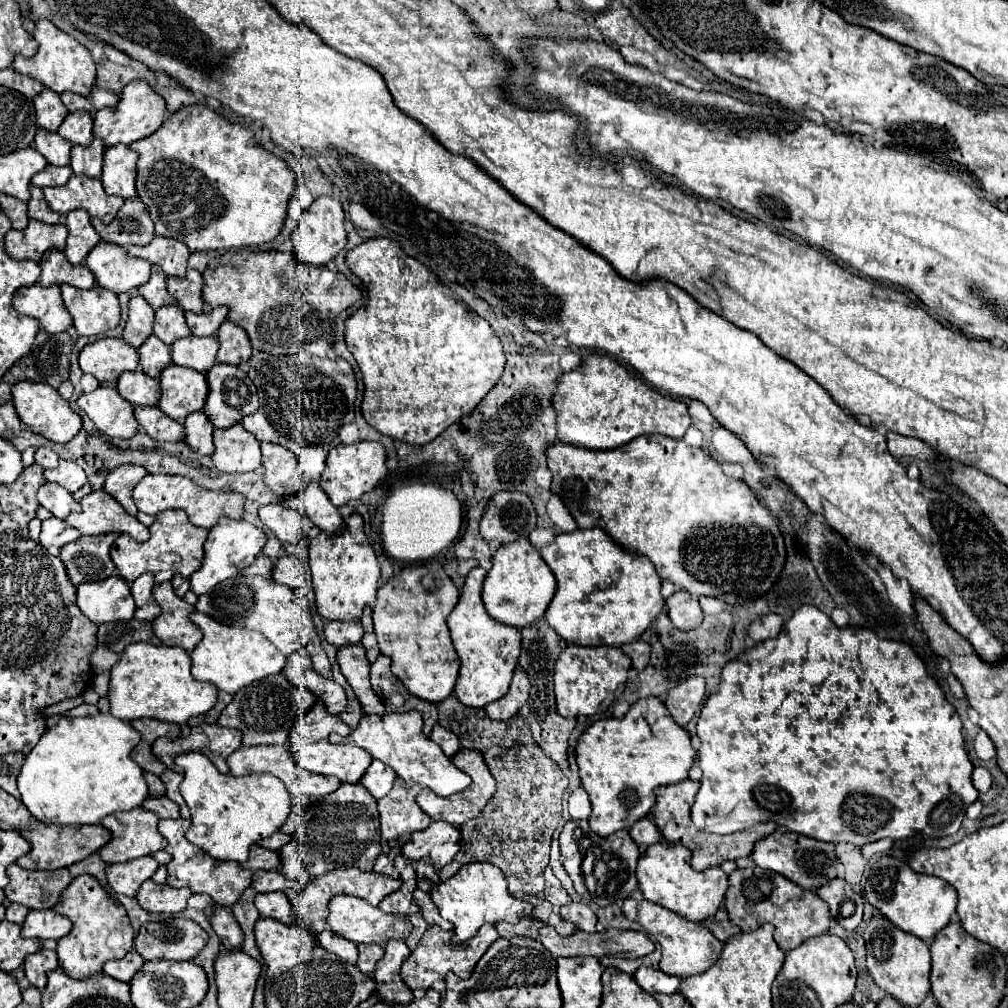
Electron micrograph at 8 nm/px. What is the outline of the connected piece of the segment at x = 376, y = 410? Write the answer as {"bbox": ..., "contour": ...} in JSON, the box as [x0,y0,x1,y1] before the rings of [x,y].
{"bbox":[345,237,505,445],"contour":[[[375,237],[375,239],[367,239],[363,241],[361,245],[353,247],[347,255],[345,255],[345,263],[347,267],[365,283],[367,287],[367,303],[357,309],[353,315],[349,315],[345,319],[345,343],[347,343],[347,349],[353,353],[353,357],[357,359],[357,365],[363,373],[363,383],[365,383],[365,391],[363,391],[363,403],[361,403],[361,413],[365,417],[365,421],[375,427],[381,435],[387,435],[387,437],[393,437],[393,439],[399,439],[399,441],[405,441],[409,445],[425,445],[429,441],[433,441],[437,435],[441,435],[449,425],[453,425],[457,419],[461,419],[463,415],[469,415],[477,405],[479,401],[495,387],[495,383],[499,381],[501,373],[503,373],[503,367],[505,367],[505,353],[501,349],[501,341],[499,337],[495,335],[495,331],[491,329],[491,325],[481,319],[475,311],[471,311],[461,299],[459,295],[449,289],[447,285],[443,285],[423,263],[419,263],[417,259],[409,257],[395,241],[391,239],[385,239],[385,237]]]}

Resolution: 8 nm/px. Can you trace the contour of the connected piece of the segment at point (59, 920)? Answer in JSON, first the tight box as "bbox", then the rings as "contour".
{"bbox":[21,909,71,939],"contour":[[[43,909],[43,911],[29,911],[21,935],[23,937],[33,937],[33,939],[61,939],[71,931],[71,921],[53,909]]]}

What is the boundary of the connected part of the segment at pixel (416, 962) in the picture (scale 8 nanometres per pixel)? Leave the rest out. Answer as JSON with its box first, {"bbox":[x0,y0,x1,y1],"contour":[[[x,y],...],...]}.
{"bbox":[401,925,499,991],"contour":[[[431,925],[431,927],[423,933],[423,937],[421,937],[419,945],[415,947],[415,951],[411,951],[411,955],[407,957],[407,961],[401,965],[401,979],[403,979],[405,985],[407,985],[409,989],[413,989],[413,991],[415,991],[415,989],[423,989],[423,991],[431,989],[431,985],[433,985],[437,979],[445,979],[445,975],[447,975],[449,971],[453,971],[453,973],[459,975],[461,979],[467,979],[467,977],[471,975],[473,967],[477,965],[477,961],[483,957],[483,953],[489,949],[489,945],[491,945],[497,937],[499,937],[499,935],[497,935],[495,927],[493,927],[493,925],[487,925],[487,927],[481,927],[479,933],[477,933],[473,939],[469,939],[467,943],[455,945],[455,943],[451,943],[449,931],[441,931],[439,925]]]}

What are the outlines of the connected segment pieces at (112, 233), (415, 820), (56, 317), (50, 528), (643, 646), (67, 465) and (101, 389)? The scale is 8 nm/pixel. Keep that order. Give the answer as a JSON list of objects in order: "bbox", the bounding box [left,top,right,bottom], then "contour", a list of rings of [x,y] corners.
[{"bbox":[91,197,155,249],"contour":[[[139,197],[127,199],[113,223],[103,225],[101,219],[91,219],[91,225],[97,229],[103,241],[121,245],[125,249],[131,245],[147,245],[155,237],[153,221],[149,219],[149,213]]]},{"bbox":[377,777,431,841],"contour":[[[397,777],[393,789],[377,801],[383,841],[397,839],[401,835],[411,835],[431,825],[431,817],[427,817],[415,803],[415,795],[419,791],[419,785],[407,789],[405,781]]]},{"bbox":[13,283,73,333],"contour":[[[39,283],[23,287],[13,295],[13,307],[29,317],[35,317],[47,333],[61,333],[73,323],[61,299],[59,287],[41,287]]]},{"bbox":[39,517,81,555],"contour":[[[51,517],[51,519],[43,521],[39,545],[45,547],[51,555],[59,555],[63,545],[67,545],[67,543],[79,539],[79,537],[81,537],[81,533],[75,527],[67,525],[63,519]]]},{"bbox":[621,639,651,671],"contour":[[[637,639],[635,643],[627,643],[627,645],[623,645],[621,649],[631,657],[633,667],[635,667],[637,671],[643,671],[643,669],[645,669],[645,665],[649,663],[651,647],[649,647],[649,643],[645,643],[643,639]]]},{"bbox":[45,459,87,493],"contour":[[[59,459],[59,467],[45,469],[45,479],[65,487],[69,493],[75,493],[77,489],[81,489],[87,483],[85,471],[77,463],[63,461],[63,459]]]},{"bbox":[77,385,139,437],"contour":[[[99,385],[93,393],[81,395],[77,405],[91,417],[97,429],[109,437],[133,437],[139,423],[133,417],[133,405],[125,401],[117,389]]]}]

